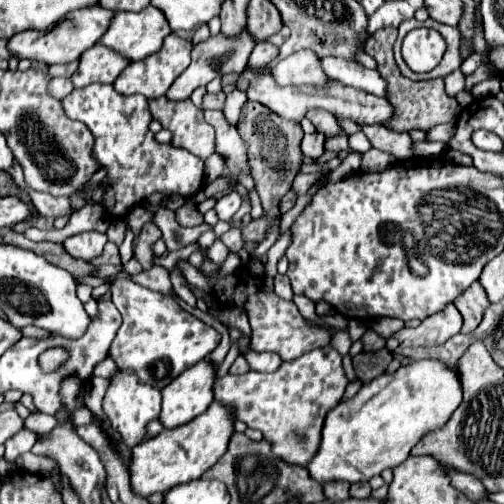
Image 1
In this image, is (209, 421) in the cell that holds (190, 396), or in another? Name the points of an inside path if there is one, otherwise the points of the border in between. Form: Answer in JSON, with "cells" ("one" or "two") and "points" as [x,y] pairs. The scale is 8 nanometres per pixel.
{"cells":"two","points":[[165,429],[177,428],[191,422],[200,414],[206,412],[208,406],[214,401]]}

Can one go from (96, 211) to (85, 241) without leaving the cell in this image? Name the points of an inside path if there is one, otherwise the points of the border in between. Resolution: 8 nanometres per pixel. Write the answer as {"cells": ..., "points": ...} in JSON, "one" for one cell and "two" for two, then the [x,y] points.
{"cells":"two","points":[[61,243],[66,238],[69,238],[70,236],[73,236],[74,234],[83,231],[96,231],[101,232],[102,234],[106,234]]}

